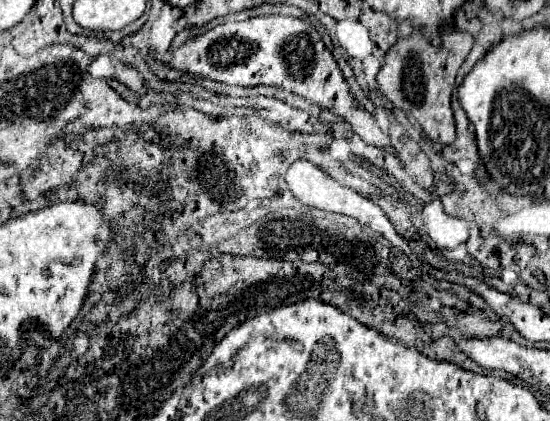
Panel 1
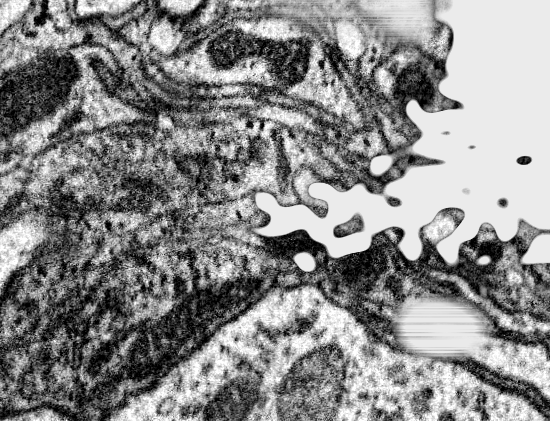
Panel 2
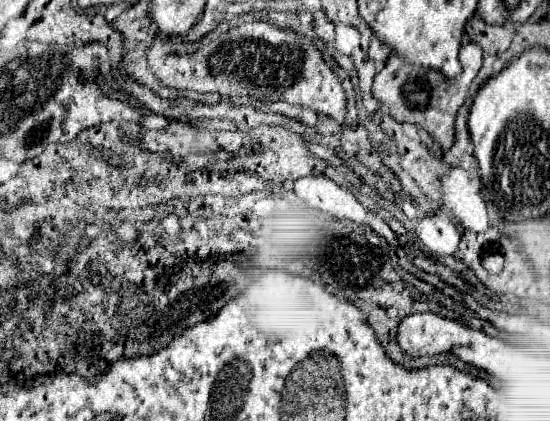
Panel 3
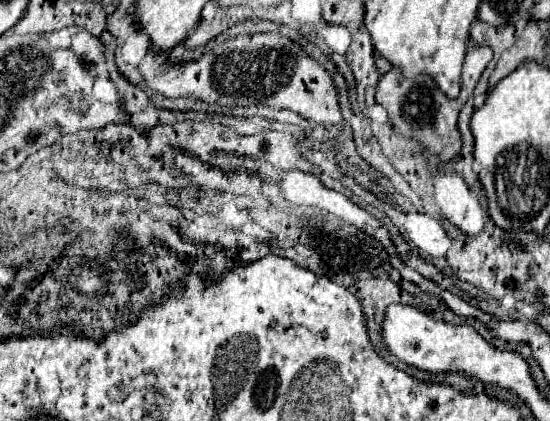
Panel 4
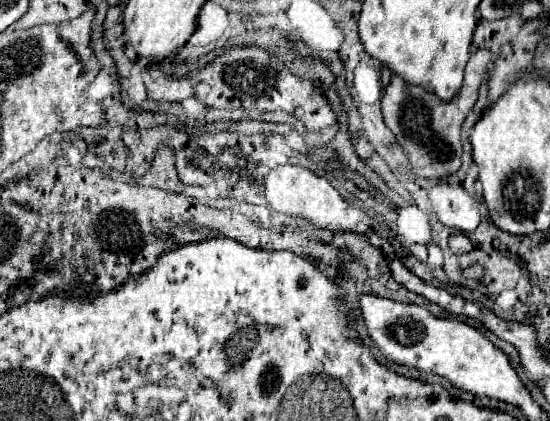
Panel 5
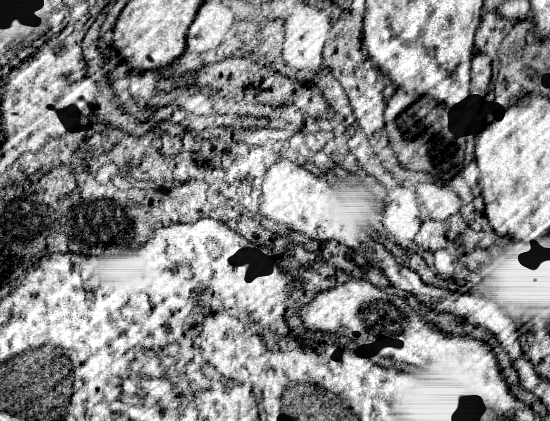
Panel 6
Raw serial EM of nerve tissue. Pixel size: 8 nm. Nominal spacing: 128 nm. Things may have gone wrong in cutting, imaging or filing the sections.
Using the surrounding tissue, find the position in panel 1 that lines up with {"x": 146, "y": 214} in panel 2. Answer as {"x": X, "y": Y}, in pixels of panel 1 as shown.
{"x": 146, "y": 214}

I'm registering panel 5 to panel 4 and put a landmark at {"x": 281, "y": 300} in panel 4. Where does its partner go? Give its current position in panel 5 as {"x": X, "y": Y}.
{"x": 281, "y": 300}

